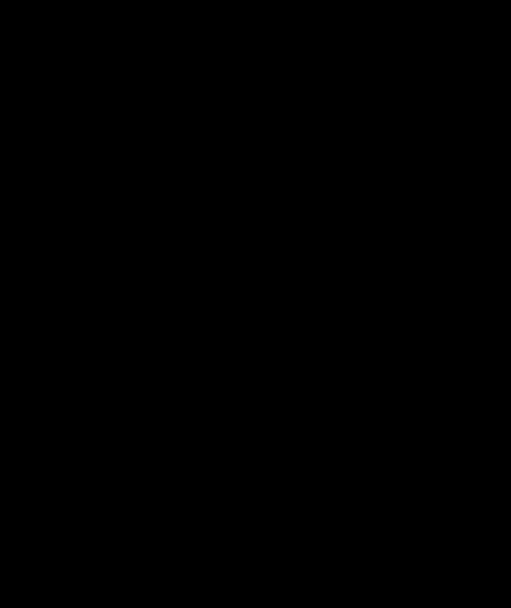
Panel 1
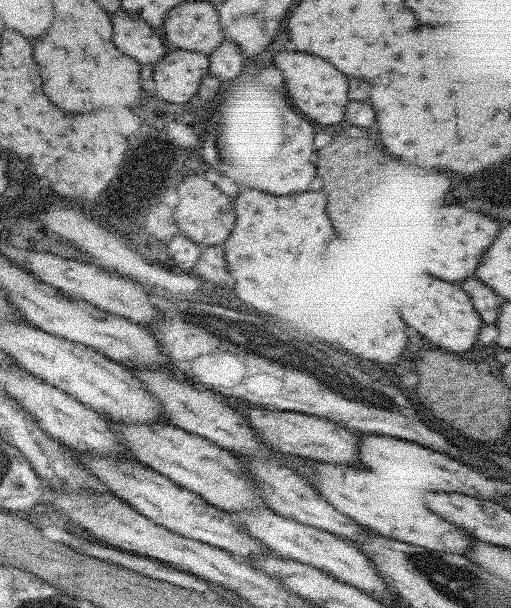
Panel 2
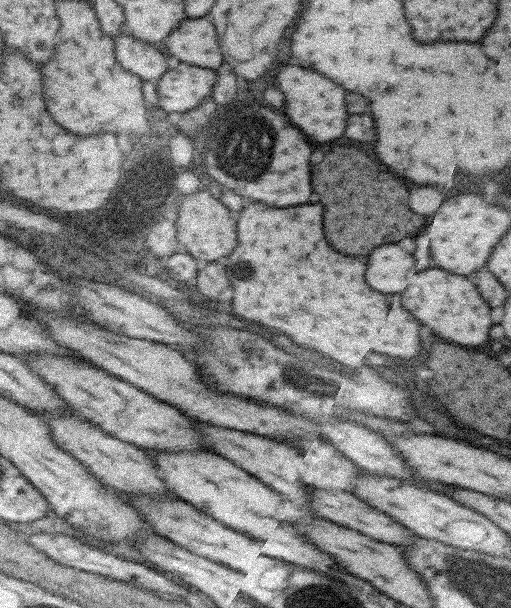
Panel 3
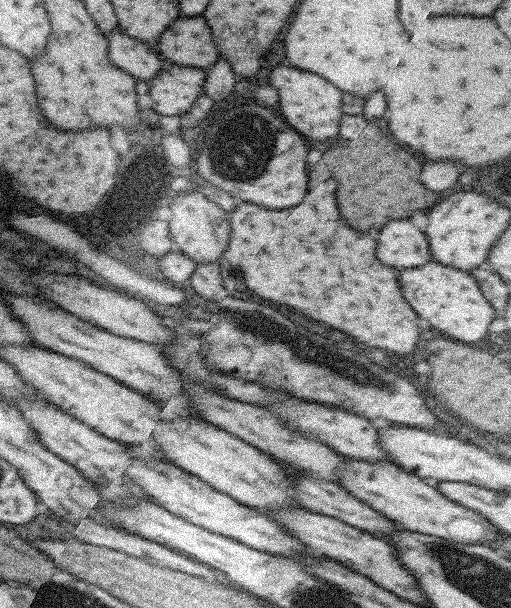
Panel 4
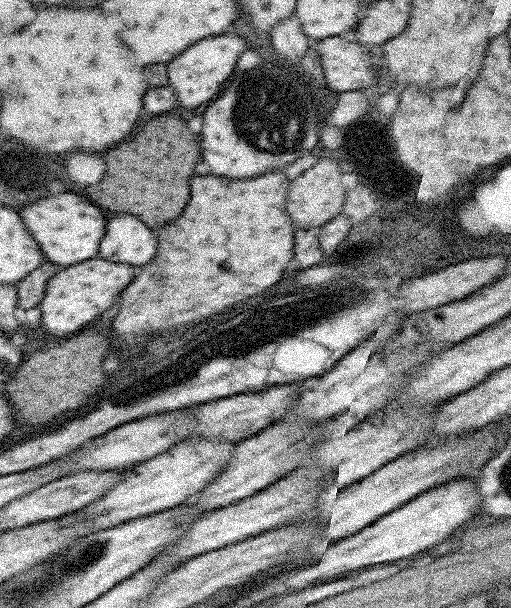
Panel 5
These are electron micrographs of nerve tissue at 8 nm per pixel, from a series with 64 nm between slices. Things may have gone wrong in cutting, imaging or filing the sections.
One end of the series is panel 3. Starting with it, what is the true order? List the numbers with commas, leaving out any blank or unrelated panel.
3, 4, 2, 5

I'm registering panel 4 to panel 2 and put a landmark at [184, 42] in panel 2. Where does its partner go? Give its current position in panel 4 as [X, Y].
[175, 55]

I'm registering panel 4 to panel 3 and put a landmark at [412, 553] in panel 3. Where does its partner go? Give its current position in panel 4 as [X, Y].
[415, 550]

